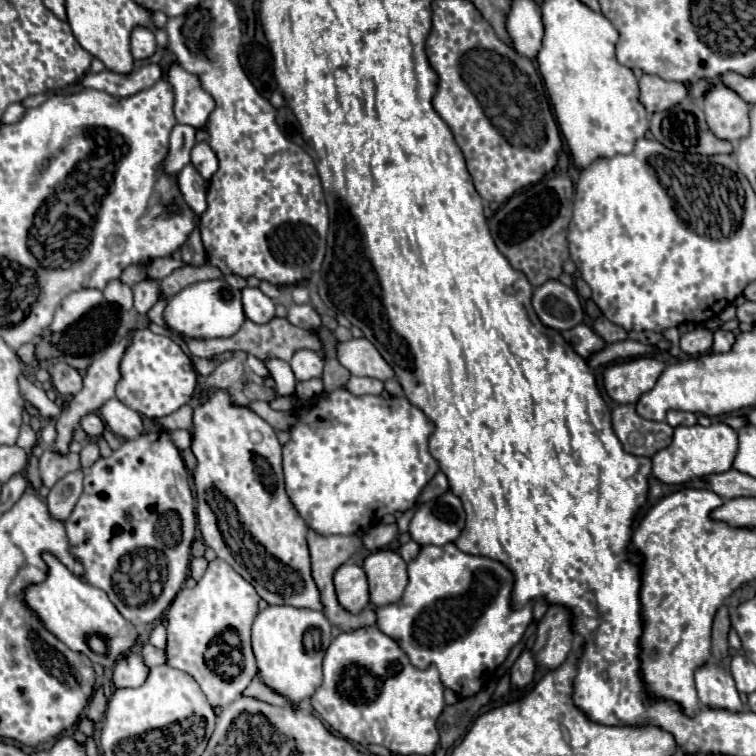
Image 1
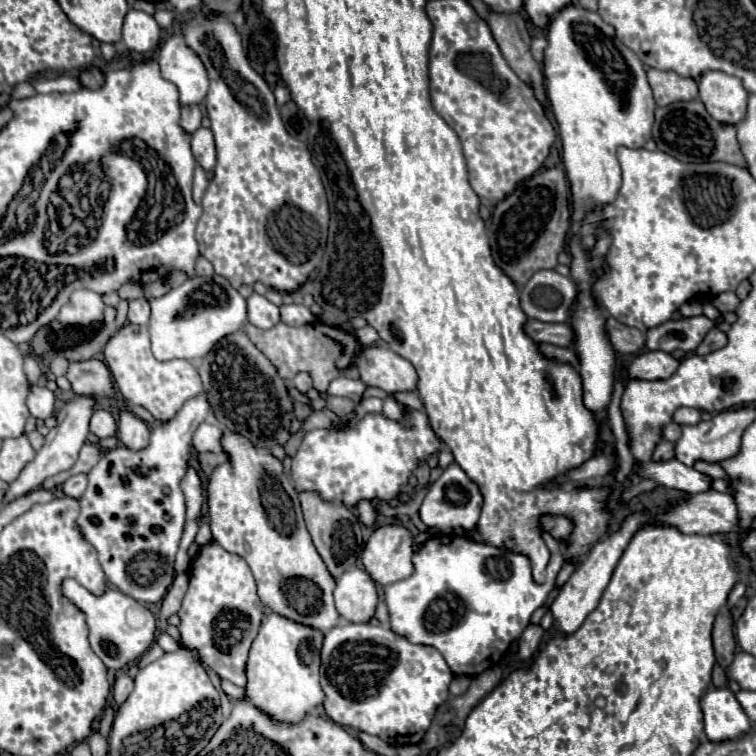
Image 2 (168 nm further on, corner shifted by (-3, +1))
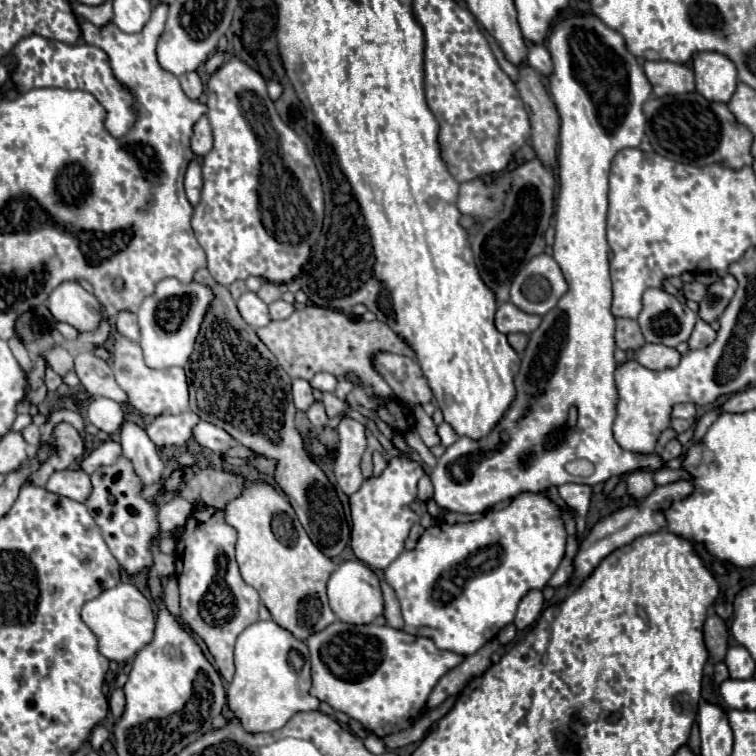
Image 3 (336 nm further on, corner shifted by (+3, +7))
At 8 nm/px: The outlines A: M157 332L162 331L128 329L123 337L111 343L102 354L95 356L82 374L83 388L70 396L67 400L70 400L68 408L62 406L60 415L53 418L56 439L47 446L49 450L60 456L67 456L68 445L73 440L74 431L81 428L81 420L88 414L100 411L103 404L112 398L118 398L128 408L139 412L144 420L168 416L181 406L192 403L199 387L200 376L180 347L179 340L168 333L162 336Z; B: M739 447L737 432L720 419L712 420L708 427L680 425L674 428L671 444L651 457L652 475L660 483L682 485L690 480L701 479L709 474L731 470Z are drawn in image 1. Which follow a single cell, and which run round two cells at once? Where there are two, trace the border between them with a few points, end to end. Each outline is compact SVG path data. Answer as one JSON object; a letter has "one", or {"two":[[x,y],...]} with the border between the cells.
{"A":{"two":[[131,330],[129,342],[119,359],[119,379],[115,384],[115,397]]},"B":"one"}

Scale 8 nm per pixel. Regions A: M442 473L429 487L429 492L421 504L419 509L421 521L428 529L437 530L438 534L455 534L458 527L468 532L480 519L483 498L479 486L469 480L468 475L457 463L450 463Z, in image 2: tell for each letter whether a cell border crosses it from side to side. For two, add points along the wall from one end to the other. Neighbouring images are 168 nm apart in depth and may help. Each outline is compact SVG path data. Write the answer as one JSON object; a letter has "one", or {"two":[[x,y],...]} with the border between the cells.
{"A":"one"}

